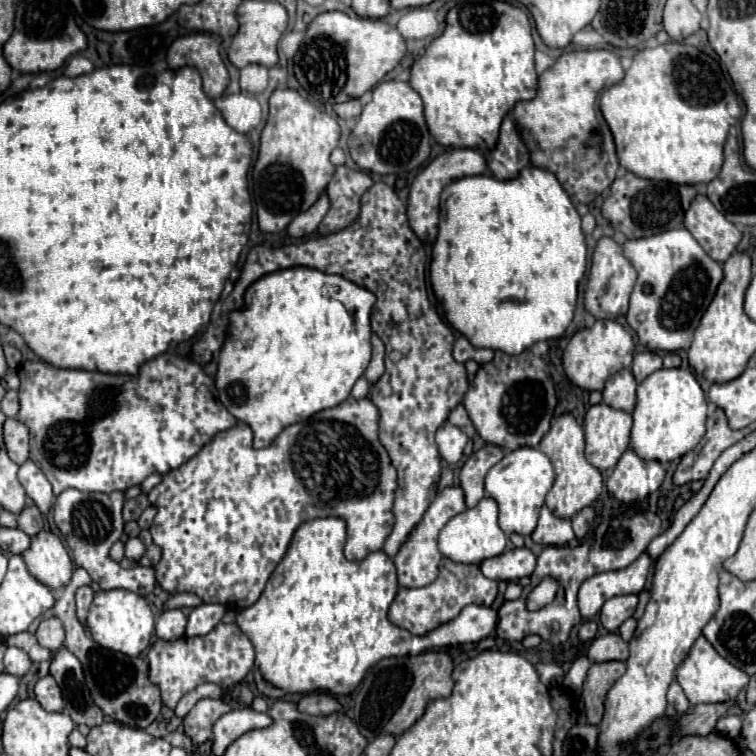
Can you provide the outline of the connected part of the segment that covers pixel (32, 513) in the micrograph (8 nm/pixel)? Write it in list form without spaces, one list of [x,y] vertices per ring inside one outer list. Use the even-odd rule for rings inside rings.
[[[28,506],[20,516],[18,516],[18,528],[22,532],[26,532],[28,536],[38,534],[44,528],[44,516],[40,514],[40,510],[36,506]]]

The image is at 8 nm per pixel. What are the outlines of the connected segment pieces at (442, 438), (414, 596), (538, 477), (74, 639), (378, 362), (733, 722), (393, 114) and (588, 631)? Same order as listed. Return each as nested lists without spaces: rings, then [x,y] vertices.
[[[444,422],[436,432],[438,452],[450,464],[454,464],[462,458],[462,450],[464,450],[466,442],[468,442],[468,436],[460,428],[452,426],[450,422]]]
[[[448,558],[440,562],[438,578],[422,588],[400,588],[394,602],[390,604],[388,618],[398,628],[408,630],[414,636],[424,636],[426,632],[450,622],[460,614],[460,610],[468,604],[490,606],[498,594],[498,582],[486,578],[476,564],[456,564]]]
[[[520,446],[512,452],[508,452],[488,474],[486,474],[486,494],[498,502],[498,524],[506,534],[520,534],[530,536],[536,528],[538,512],[544,504],[544,498],[548,490],[554,484],[554,468],[550,464],[550,458],[530,446]]]
[[[76,568],[74,576],[70,580],[70,584],[56,596],[56,602],[50,610],[46,610],[42,616],[38,616],[32,626],[28,628],[30,632],[34,632],[40,624],[42,618],[50,618],[56,616],[66,630],[66,648],[72,650],[72,654],[80,660],[84,674],[86,674],[86,688],[90,692],[92,702],[114,722],[120,722],[124,726],[132,726],[132,728],[148,728],[160,714],[162,708],[162,700],[160,700],[160,690],[158,686],[154,686],[148,680],[148,662],[142,656],[136,658],[128,658],[120,652],[110,652],[102,646],[98,646],[92,638],[88,638],[84,634],[82,624],[76,618],[76,604],[74,604],[74,592],[84,586],[90,584],[90,576],[84,568]]]
[[[374,334],[374,336],[372,336],[372,360],[370,360],[370,364],[368,364],[366,372],[364,372],[364,376],[366,376],[366,380],[368,380],[370,384],[374,384],[382,374],[384,374],[384,344],[382,344],[382,340]]]
[[[736,714],[720,718],[718,724],[716,724],[716,732],[726,736],[726,738],[732,738],[732,740],[740,734],[740,728],[742,728],[742,718],[736,716]]]
[[[388,80],[380,82],[372,100],[362,108],[360,120],[356,122],[348,148],[352,160],[368,172],[374,174],[406,174],[424,164],[430,156],[430,134],[422,114],[422,98],[410,88],[408,82]]]
[[[586,620],[586,622],[580,626],[580,630],[578,630],[578,638],[580,638],[580,642],[584,644],[584,642],[592,640],[592,638],[596,636],[596,630],[598,630],[598,624],[596,624],[594,620]]]

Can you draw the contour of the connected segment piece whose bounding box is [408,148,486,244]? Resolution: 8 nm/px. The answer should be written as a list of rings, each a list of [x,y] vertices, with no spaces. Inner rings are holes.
[[[454,148],[454,150],[446,150],[440,156],[436,156],[410,184],[410,194],[408,194],[408,222],[412,226],[412,230],[416,232],[416,236],[422,242],[434,242],[436,234],[438,234],[438,216],[440,216],[440,208],[438,208],[438,200],[440,200],[440,192],[444,190],[444,186],[448,182],[454,182],[458,178],[464,176],[476,176],[476,174],[484,174],[486,172],[486,158],[472,150],[472,148]]]

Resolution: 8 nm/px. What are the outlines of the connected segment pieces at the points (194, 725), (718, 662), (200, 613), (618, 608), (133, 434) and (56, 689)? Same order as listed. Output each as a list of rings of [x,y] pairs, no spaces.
[[[202,698],[196,702],[196,706],[184,716],[182,724],[184,724],[184,734],[192,740],[194,748],[198,748],[200,744],[208,742],[212,736],[212,724],[224,716],[226,712],[230,712],[232,708],[222,702],[222,700],[212,700],[212,698]]]
[[[698,636],[692,648],[688,650],[686,658],[678,664],[676,668],[676,680],[684,688],[686,698],[690,700],[692,706],[696,704],[712,704],[712,702],[726,702],[728,698],[736,698],[742,688],[746,688],[750,676],[732,666],[728,660],[724,660],[714,646],[704,638]]]
[[[200,604],[192,610],[186,624],[186,636],[208,634],[224,616],[226,608],[222,604]]]
[[[626,594],[626,596],[616,596],[610,598],[602,610],[600,610],[600,622],[608,632],[616,632],[624,620],[628,620],[634,614],[634,608],[638,604],[636,594]]]
[[[162,354],[146,362],[138,376],[102,374],[86,370],[58,370],[46,362],[24,362],[20,376],[18,420],[30,428],[30,460],[36,462],[52,484],[54,494],[68,488],[84,492],[114,492],[140,486],[152,472],[166,474],[194,458],[212,438],[236,424],[218,400],[214,378],[192,358]]]
[[[52,676],[40,678],[36,688],[34,688],[36,700],[48,710],[48,712],[62,712],[64,710],[64,700],[62,700],[62,692],[60,686],[56,684],[56,680]]]

